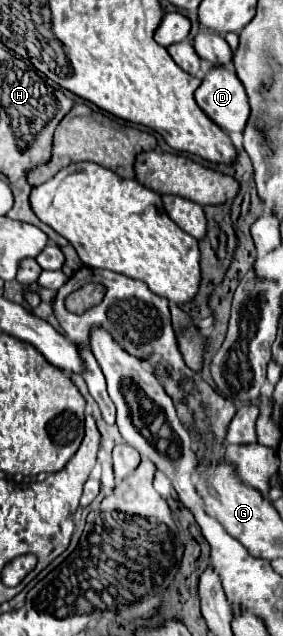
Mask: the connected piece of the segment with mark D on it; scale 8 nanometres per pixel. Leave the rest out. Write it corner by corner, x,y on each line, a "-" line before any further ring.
213,66
195,92
201,110
227,134
243,132
247,124
247,94
237,74
225,66

